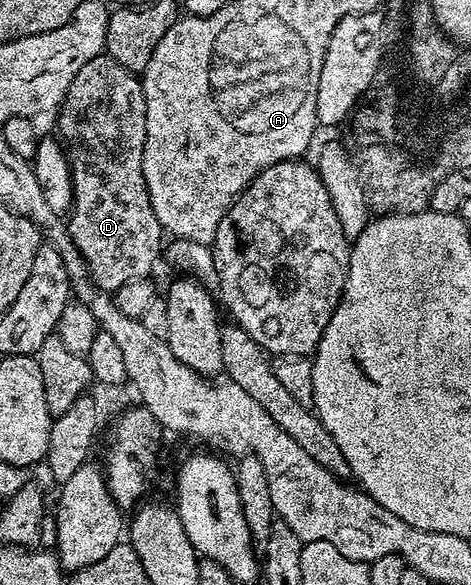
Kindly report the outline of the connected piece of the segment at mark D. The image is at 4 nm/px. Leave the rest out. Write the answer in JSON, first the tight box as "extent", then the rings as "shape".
{"extent":[55,53,162,293],"shape":[[[106,53],[100,54],[78,70],[56,116],[55,134],[62,140],[62,150],[68,157],[72,178],[72,205],[66,215],[67,231],[84,259],[91,286],[104,293],[115,293],[122,285],[147,280],[156,258],[160,259],[162,255],[162,228],[154,213],[154,205],[150,205],[150,193],[146,189],[146,177],[142,169],[146,145],[143,82],[137,72],[118,65],[118,61]]]}

